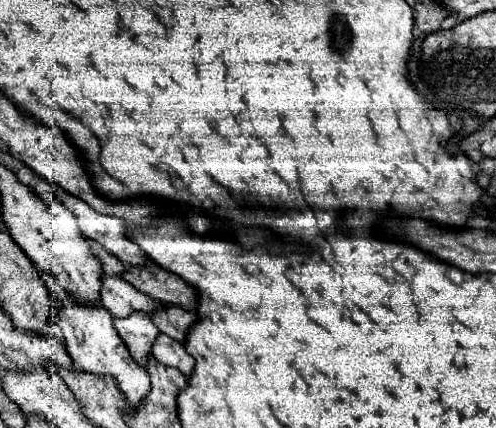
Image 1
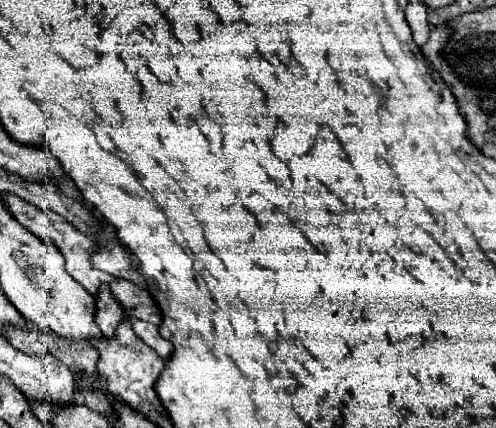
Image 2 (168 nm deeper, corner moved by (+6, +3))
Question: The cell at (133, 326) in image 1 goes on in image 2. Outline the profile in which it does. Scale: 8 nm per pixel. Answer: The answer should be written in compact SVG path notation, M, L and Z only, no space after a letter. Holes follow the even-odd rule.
M105 283L99 289L97 295L97 313L95 313L95 323L99 325L99 329L103 331L105 337L113 337L117 327L121 325L121 321L127 321L125 309L117 303L117 299L113 299L113 293L109 289L109 285Z

